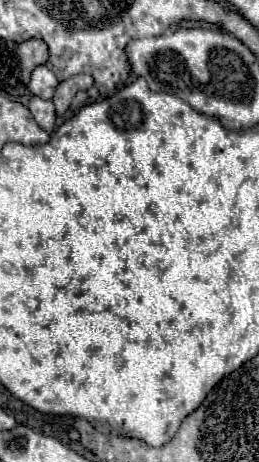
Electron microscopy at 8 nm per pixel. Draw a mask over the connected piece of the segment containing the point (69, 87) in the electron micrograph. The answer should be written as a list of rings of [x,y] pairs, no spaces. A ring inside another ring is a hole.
[[[74,75],[74,77],[64,79],[64,81],[58,85],[56,95],[54,95],[56,113],[58,113],[58,115],[64,115],[66,109],[70,107],[72,97],[74,97],[80,89],[90,89],[92,85],[94,85],[94,81],[92,81],[90,75]]]

